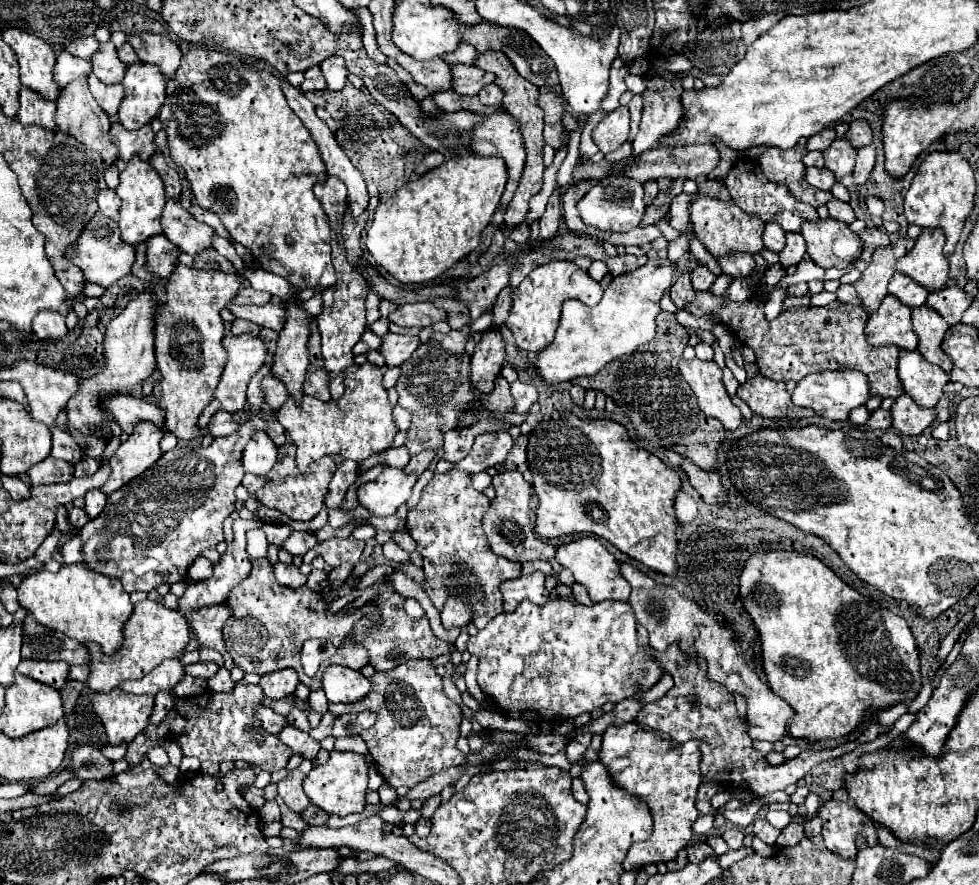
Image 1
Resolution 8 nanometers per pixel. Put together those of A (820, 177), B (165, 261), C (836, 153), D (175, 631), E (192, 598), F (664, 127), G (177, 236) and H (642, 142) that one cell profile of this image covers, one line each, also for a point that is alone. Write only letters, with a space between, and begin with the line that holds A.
A
B
C
D
E
F H
G

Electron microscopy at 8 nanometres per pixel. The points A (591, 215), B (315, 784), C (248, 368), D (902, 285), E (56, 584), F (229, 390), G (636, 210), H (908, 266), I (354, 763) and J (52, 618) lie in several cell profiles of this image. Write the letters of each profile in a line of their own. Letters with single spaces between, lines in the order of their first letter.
A G
B I
C F
D
E J
H

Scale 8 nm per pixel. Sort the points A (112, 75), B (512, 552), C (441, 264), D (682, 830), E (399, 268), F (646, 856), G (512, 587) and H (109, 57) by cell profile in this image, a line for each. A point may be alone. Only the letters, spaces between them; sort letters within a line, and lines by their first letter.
A H
B
C E
D F
G

